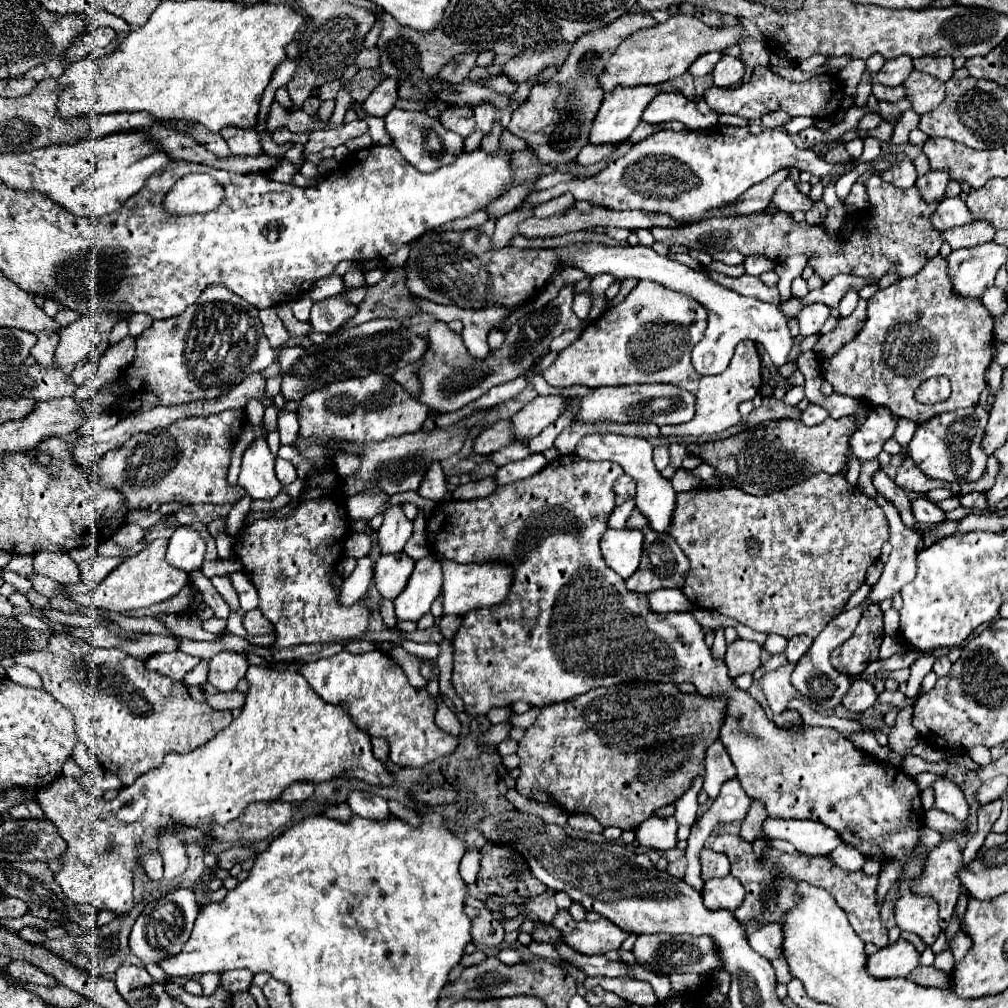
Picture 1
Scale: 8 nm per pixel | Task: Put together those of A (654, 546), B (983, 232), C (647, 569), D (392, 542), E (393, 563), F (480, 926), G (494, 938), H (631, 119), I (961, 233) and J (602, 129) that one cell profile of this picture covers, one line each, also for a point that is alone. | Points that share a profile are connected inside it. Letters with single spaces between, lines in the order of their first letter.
A C
B I
D
E
F G
H J

